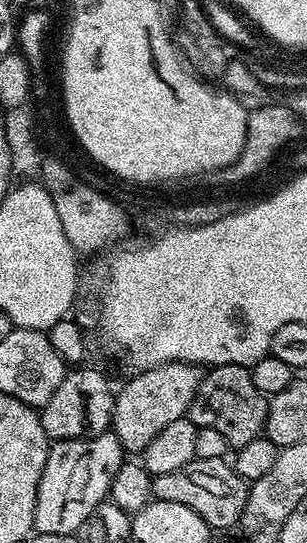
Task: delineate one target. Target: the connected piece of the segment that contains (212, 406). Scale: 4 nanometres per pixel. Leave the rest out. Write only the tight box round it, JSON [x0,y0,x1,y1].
[189,365,268,449]

